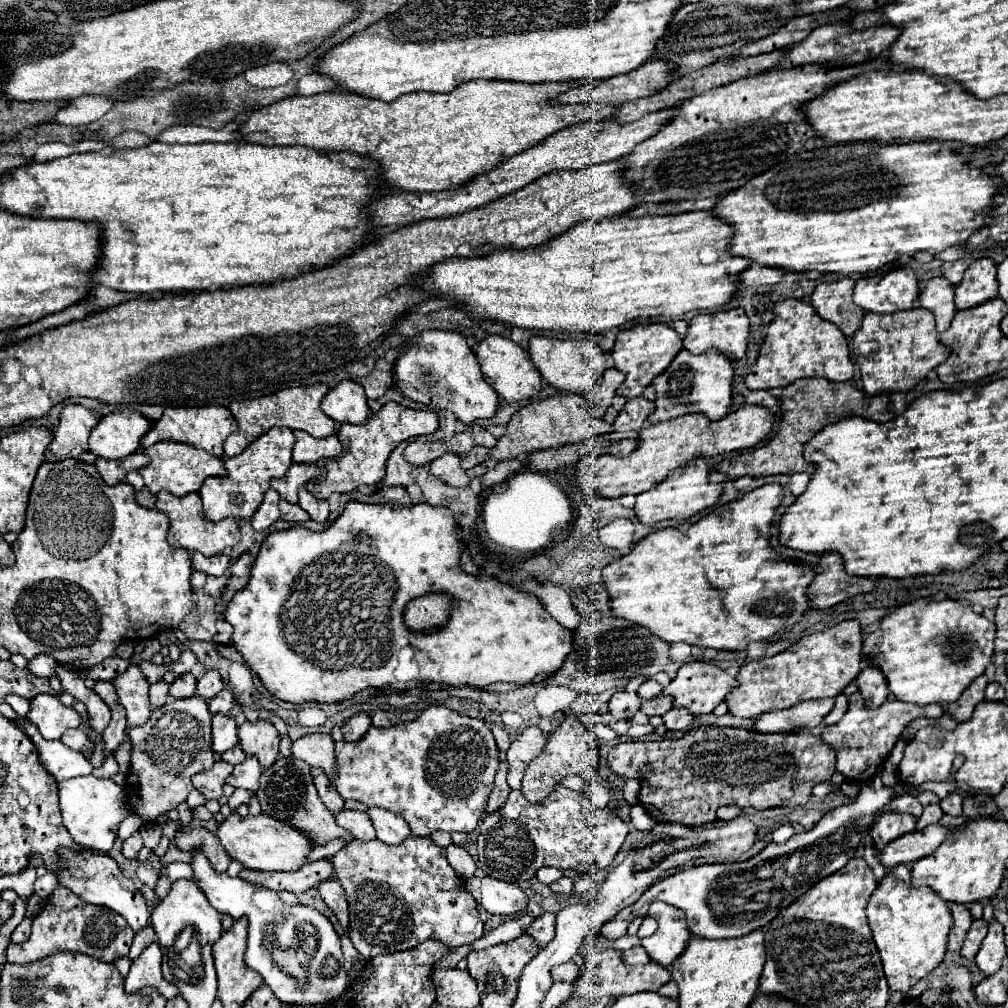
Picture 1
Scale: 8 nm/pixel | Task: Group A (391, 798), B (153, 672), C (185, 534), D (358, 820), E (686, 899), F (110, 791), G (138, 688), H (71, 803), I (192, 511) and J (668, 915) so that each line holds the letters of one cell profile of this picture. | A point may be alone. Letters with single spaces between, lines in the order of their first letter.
A
B
C I
D
E
F H
G
J

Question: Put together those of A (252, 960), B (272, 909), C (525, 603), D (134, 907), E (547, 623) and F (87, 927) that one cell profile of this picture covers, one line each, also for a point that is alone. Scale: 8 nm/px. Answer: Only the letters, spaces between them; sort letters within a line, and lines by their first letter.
A B
C E
D
F

